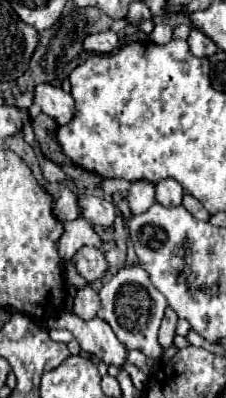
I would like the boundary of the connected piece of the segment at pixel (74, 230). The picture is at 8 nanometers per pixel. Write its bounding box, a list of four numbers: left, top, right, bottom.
[57,217,113,261]

